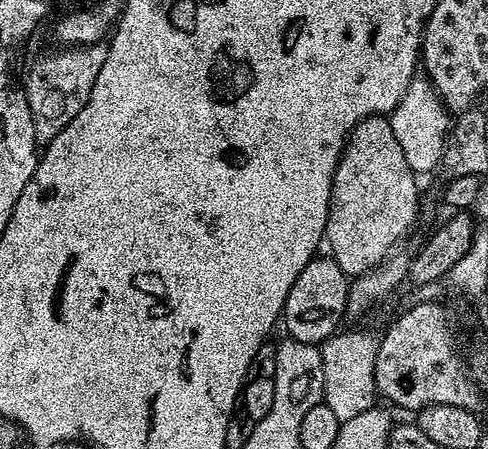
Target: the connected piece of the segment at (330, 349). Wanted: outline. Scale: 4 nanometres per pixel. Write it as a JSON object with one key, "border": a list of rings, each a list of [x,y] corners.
{"border":[[[384,327],[345,331],[333,333],[319,346],[323,358],[322,401],[334,411],[335,418],[339,418],[341,423],[376,407],[379,393],[375,382],[375,359],[382,345]]]}

